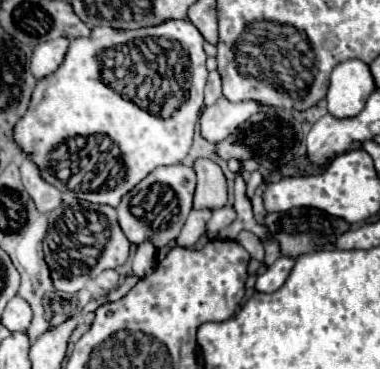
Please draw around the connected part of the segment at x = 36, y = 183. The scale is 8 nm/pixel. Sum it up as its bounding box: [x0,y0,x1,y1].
[21,156,61,214]

